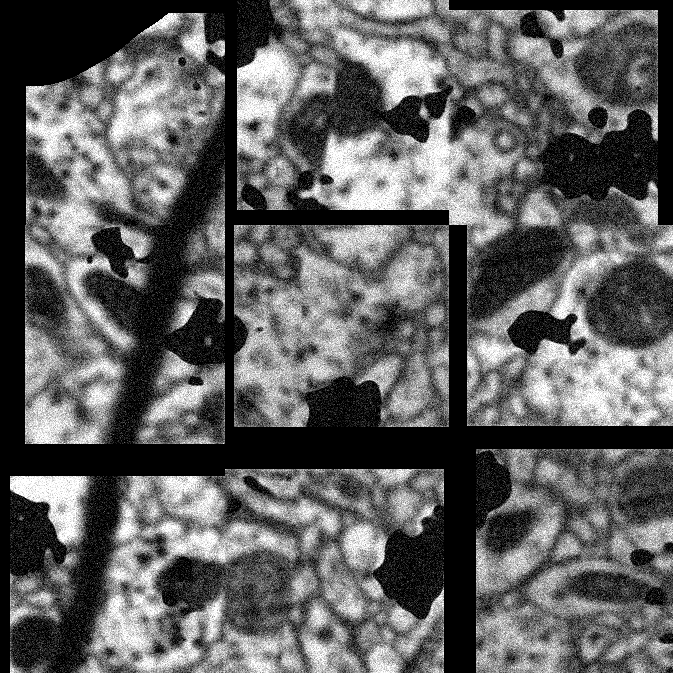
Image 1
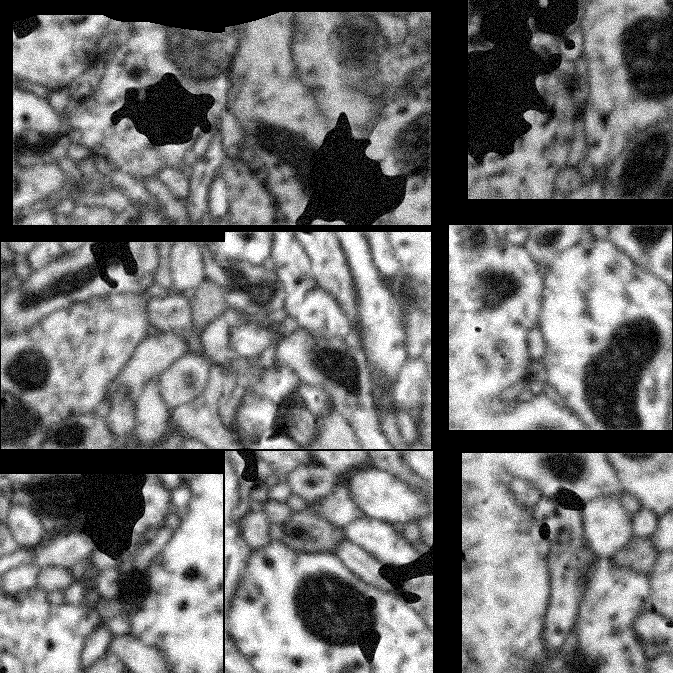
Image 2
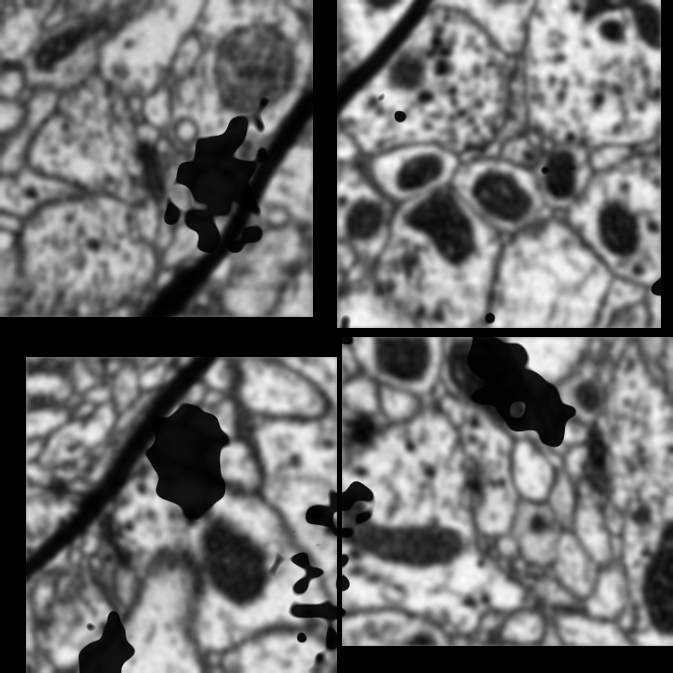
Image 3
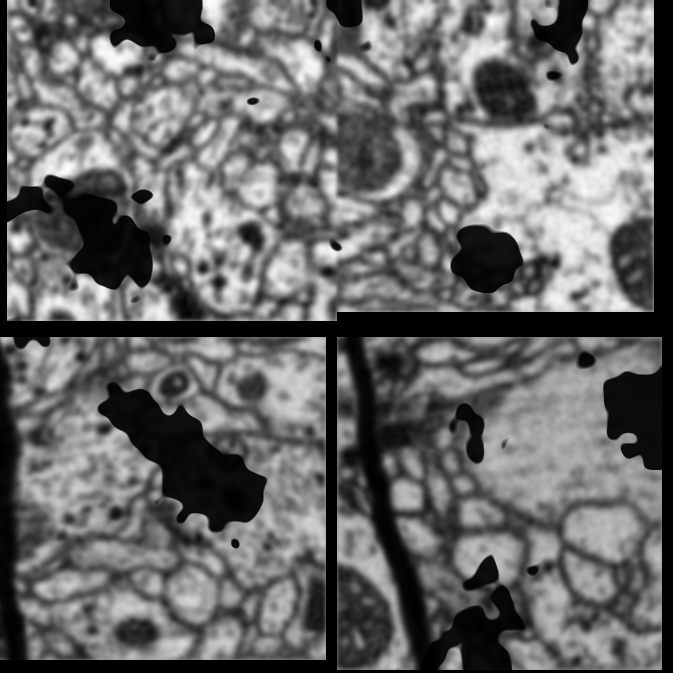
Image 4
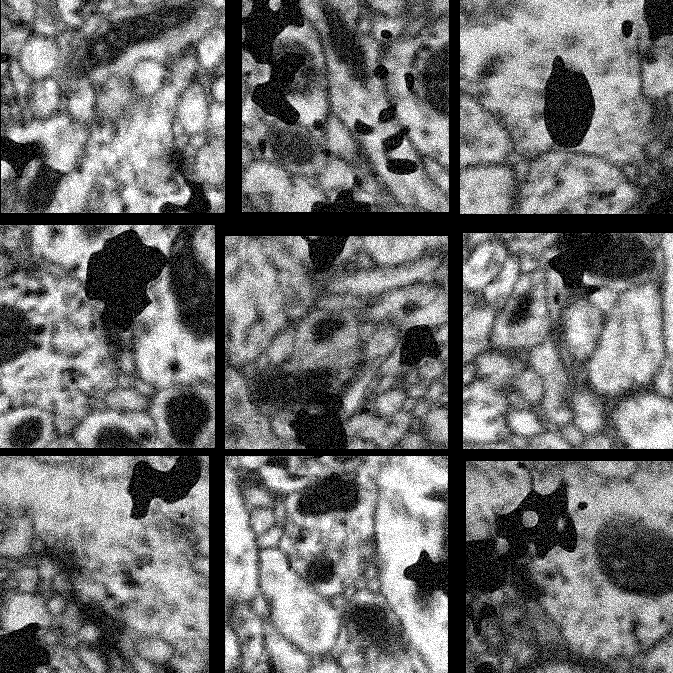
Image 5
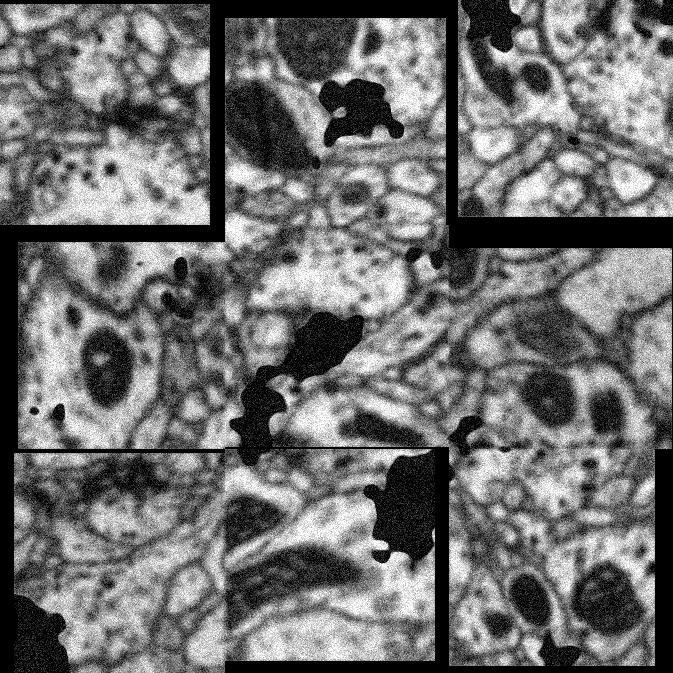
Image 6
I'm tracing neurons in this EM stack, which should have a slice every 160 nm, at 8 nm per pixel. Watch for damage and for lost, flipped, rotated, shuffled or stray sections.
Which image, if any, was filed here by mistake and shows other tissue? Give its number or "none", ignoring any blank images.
none

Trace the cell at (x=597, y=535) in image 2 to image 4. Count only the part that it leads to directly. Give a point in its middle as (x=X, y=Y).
(x=596, y=584)

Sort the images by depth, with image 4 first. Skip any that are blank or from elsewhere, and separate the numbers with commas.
4, 1, 6, 2, 5, 3

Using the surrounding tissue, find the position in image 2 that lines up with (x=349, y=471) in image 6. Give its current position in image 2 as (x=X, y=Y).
(x=522, y=354)

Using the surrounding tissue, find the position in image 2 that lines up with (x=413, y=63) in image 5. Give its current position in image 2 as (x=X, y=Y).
(x=389, y=124)

